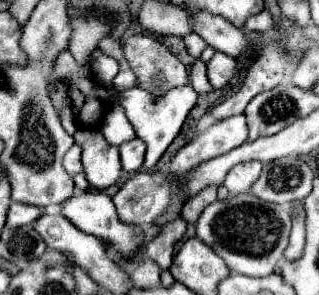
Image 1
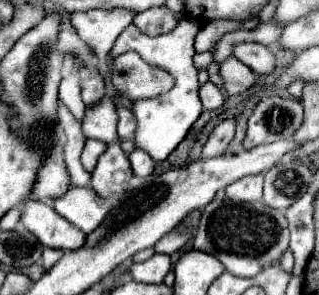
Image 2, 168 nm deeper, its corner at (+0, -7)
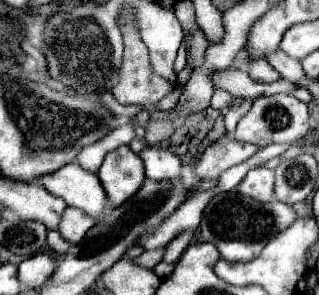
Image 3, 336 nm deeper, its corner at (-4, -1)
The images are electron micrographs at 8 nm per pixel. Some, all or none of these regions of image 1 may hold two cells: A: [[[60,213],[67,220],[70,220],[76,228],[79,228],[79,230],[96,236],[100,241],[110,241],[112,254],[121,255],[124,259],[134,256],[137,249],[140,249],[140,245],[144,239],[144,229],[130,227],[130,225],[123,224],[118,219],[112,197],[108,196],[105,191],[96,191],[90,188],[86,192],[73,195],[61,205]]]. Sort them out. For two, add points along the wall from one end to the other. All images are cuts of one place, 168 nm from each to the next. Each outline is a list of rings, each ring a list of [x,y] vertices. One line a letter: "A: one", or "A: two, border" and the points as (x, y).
A: one

